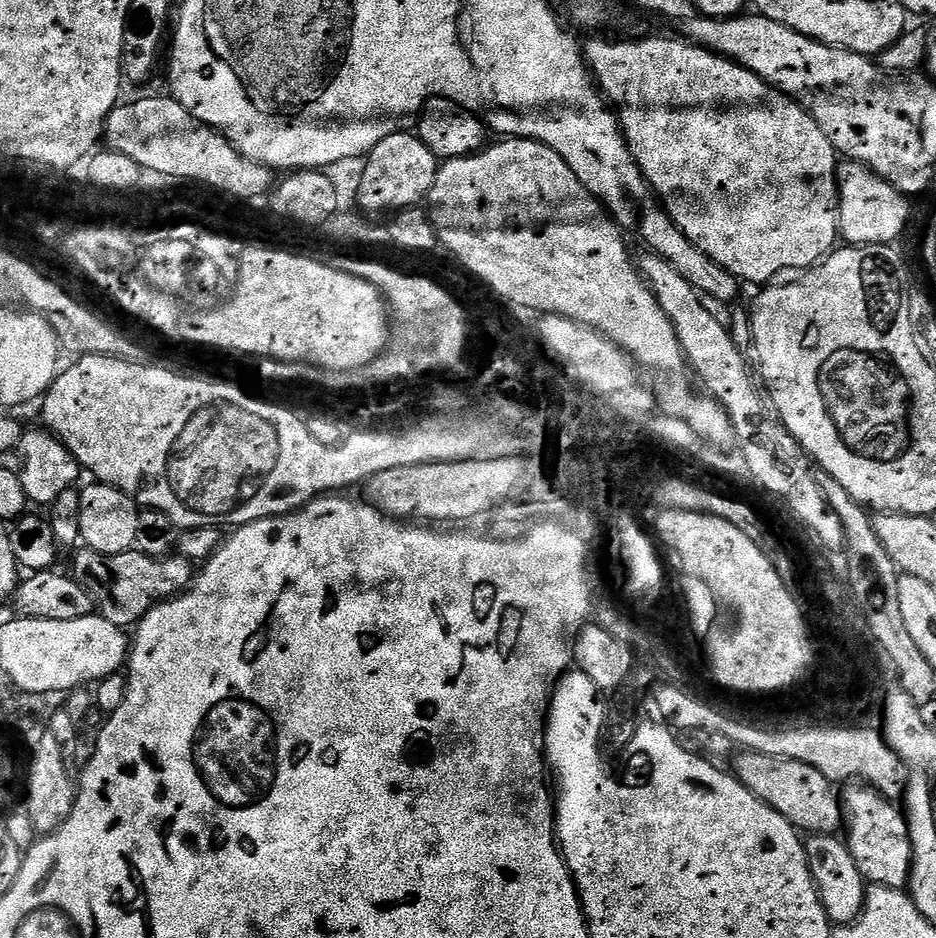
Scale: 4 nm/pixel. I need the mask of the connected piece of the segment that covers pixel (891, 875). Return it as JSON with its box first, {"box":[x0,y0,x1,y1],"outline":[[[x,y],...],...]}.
{"box":[842,782,912,889],"outline":[[[852,782],[848,786],[842,792],[843,825],[846,832],[848,828],[846,843],[858,870],[869,885],[903,889],[912,875],[912,839],[908,833],[907,815],[893,801],[863,782]]]}

